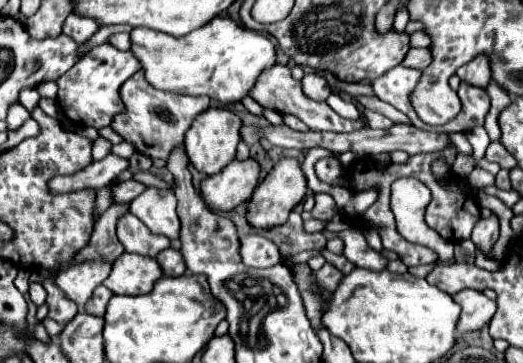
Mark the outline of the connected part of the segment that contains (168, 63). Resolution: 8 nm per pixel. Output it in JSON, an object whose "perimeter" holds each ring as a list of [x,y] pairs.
{"perimeter":[[[217,17],[209,21],[205,27],[199,27],[197,31],[191,31],[185,37],[173,37],[169,33],[153,31],[149,27],[135,27],[131,31],[131,39],[133,39],[133,53],[137,55],[137,59],[141,59],[141,65],[145,69],[145,79],[153,87],[163,91],[177,91],[181,95],[207,95],[223,105],[239,103],[243,97],[251,93],[259,75],[277,65],[277,51],[275,45],[269,41],[269,37],[251,31],[229,17]]]}

